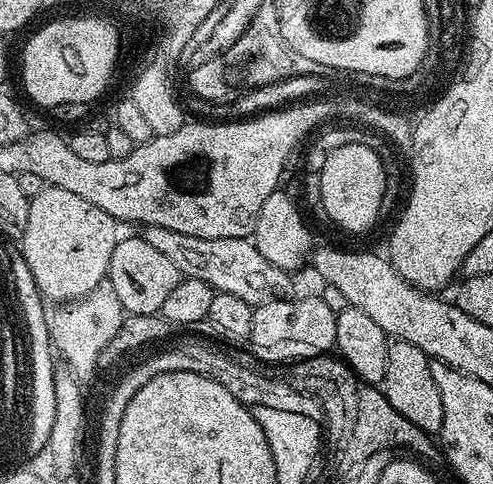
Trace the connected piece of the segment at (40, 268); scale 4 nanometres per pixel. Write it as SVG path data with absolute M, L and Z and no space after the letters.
M47 185L30 200L28 229L20 236L20 252L43 296L62 305L84 298L107 278L112 249L116 249L120 238L118 230L118 220L104 213L104 209L84 201L84 197L76 197L76 193L68 193L68 189Z

